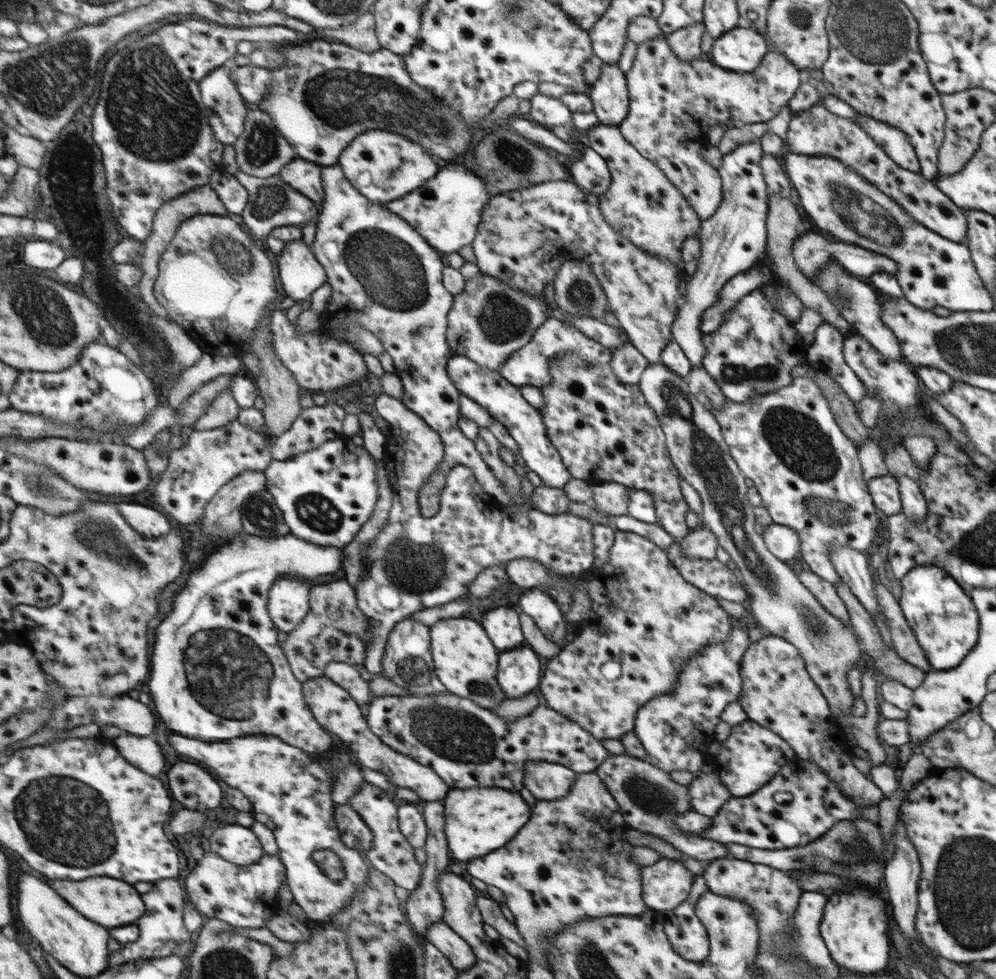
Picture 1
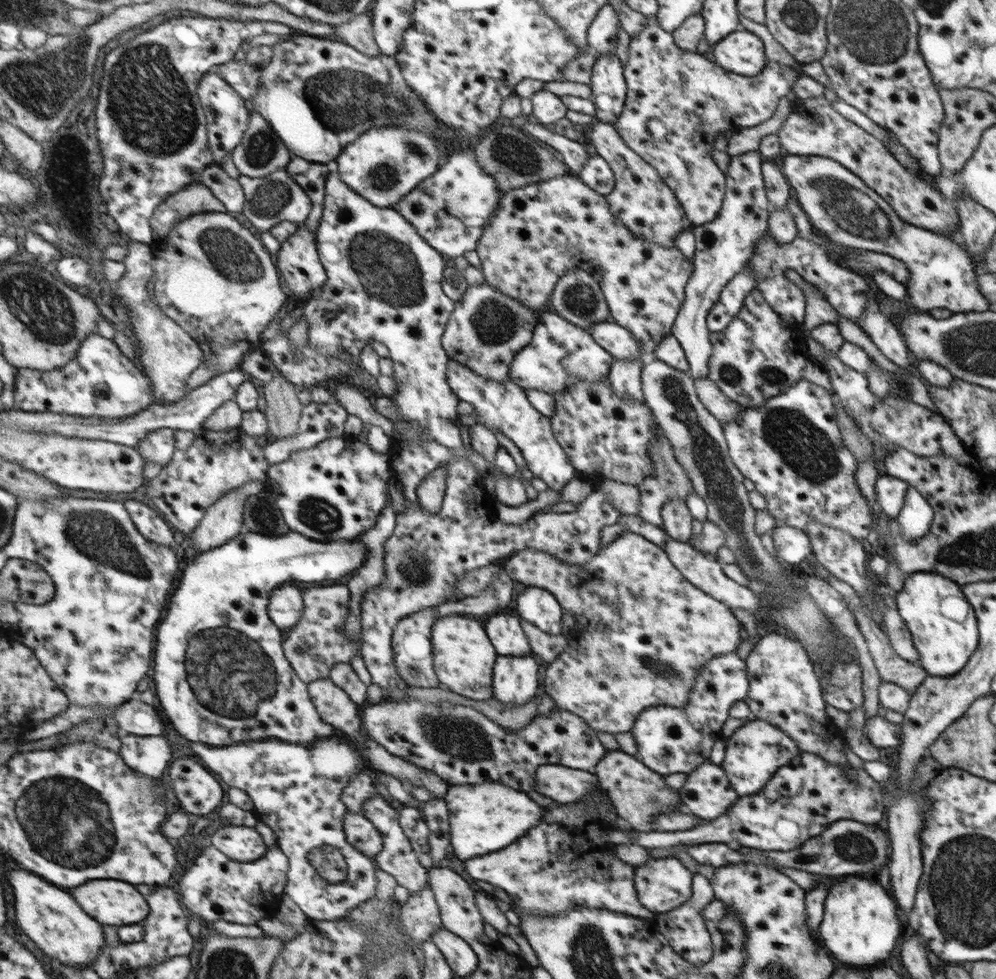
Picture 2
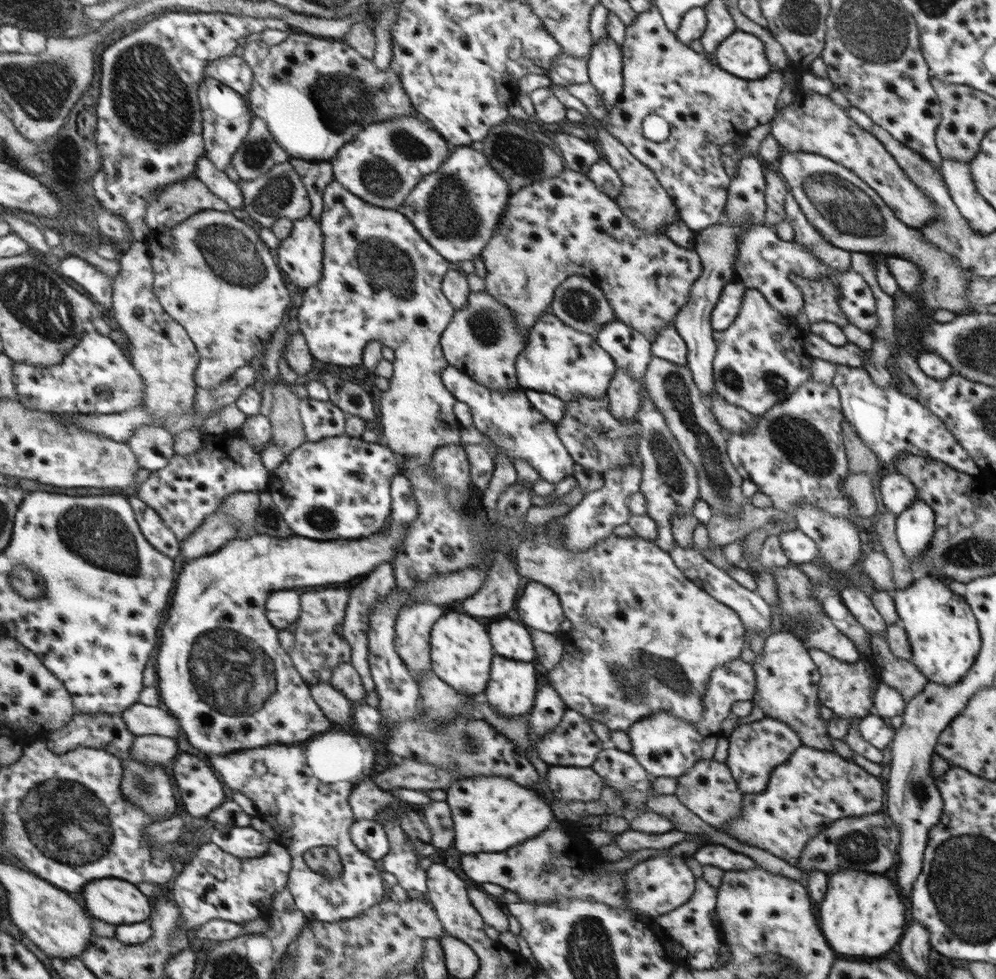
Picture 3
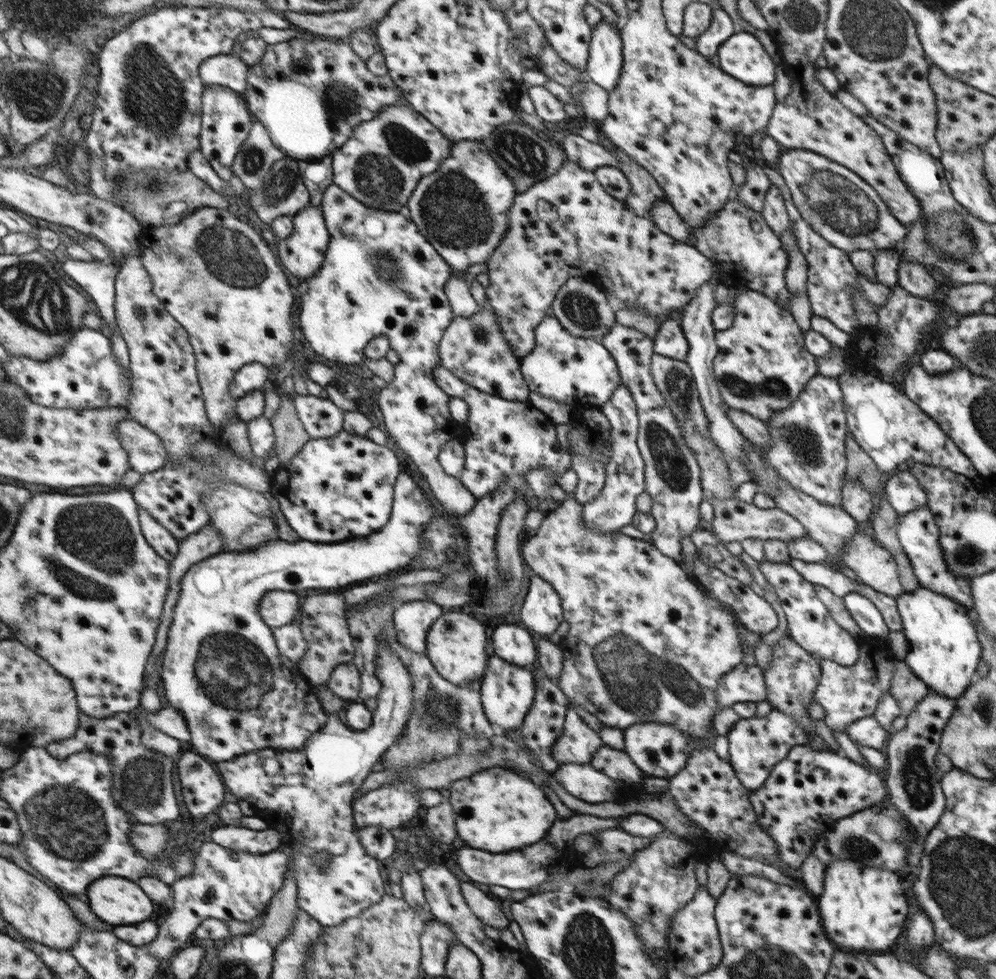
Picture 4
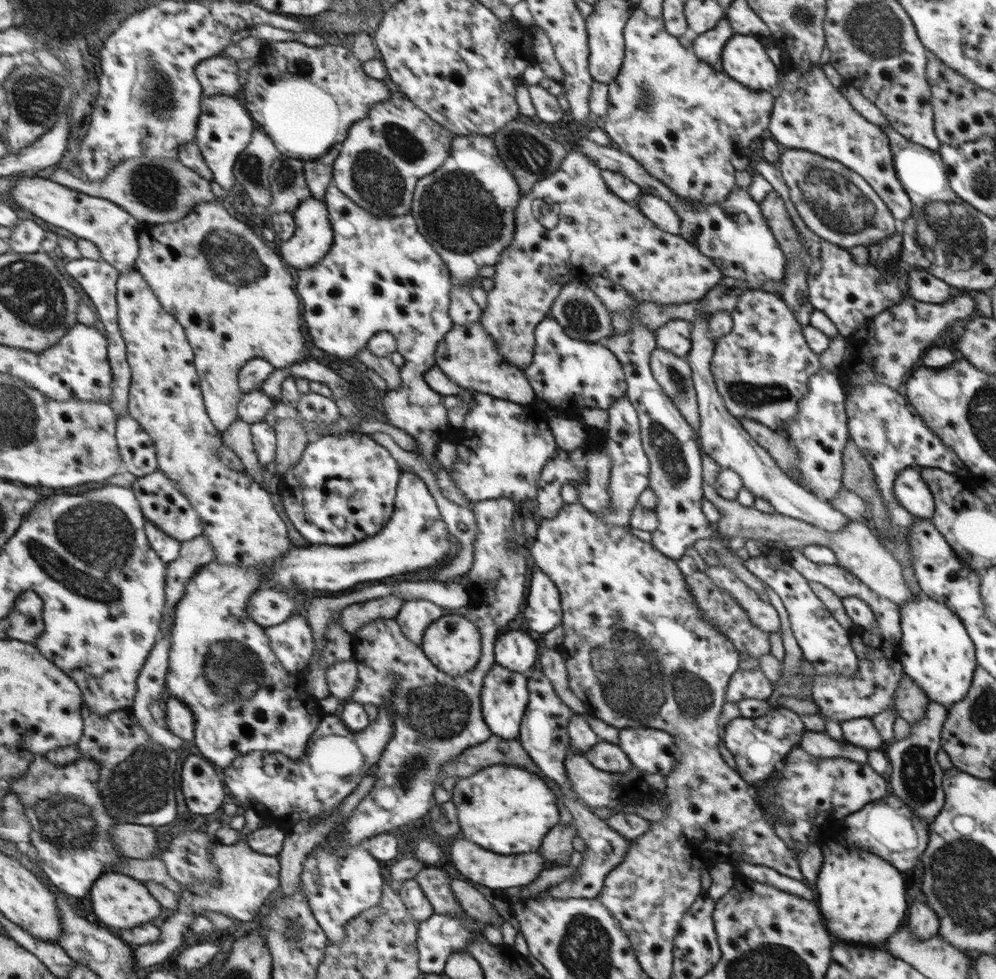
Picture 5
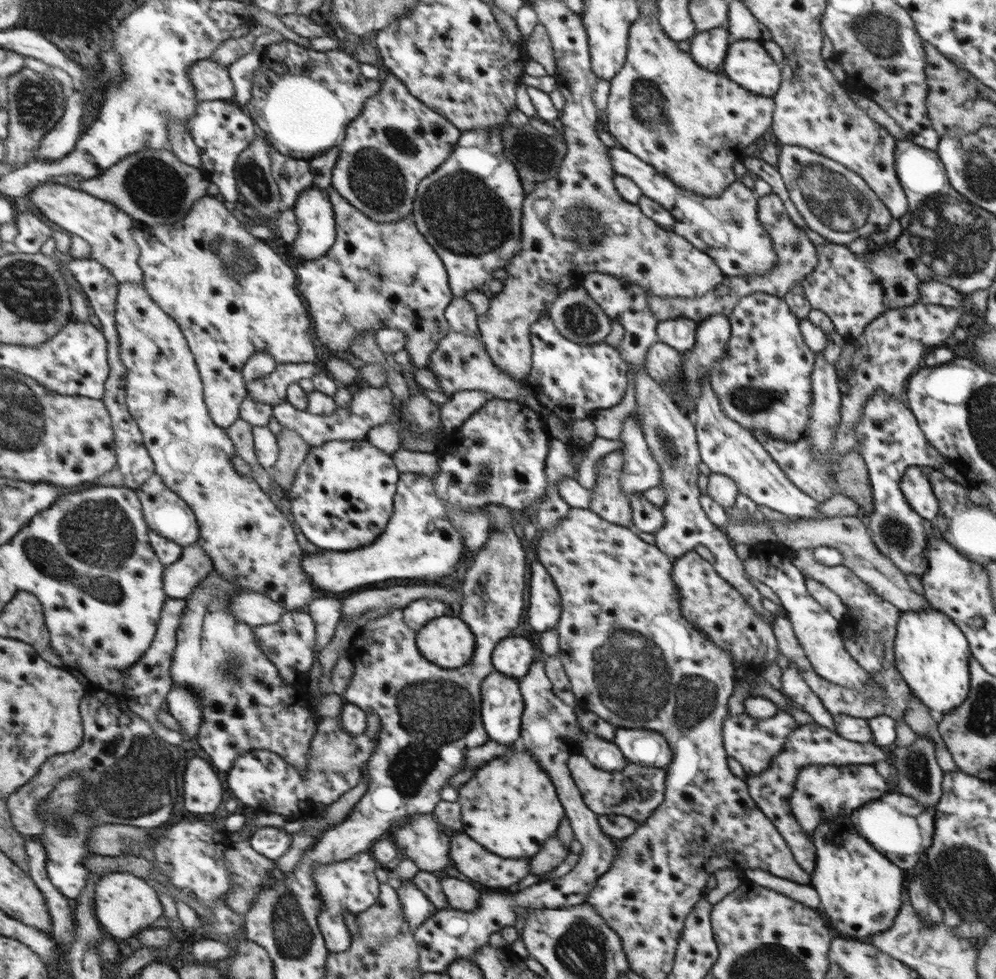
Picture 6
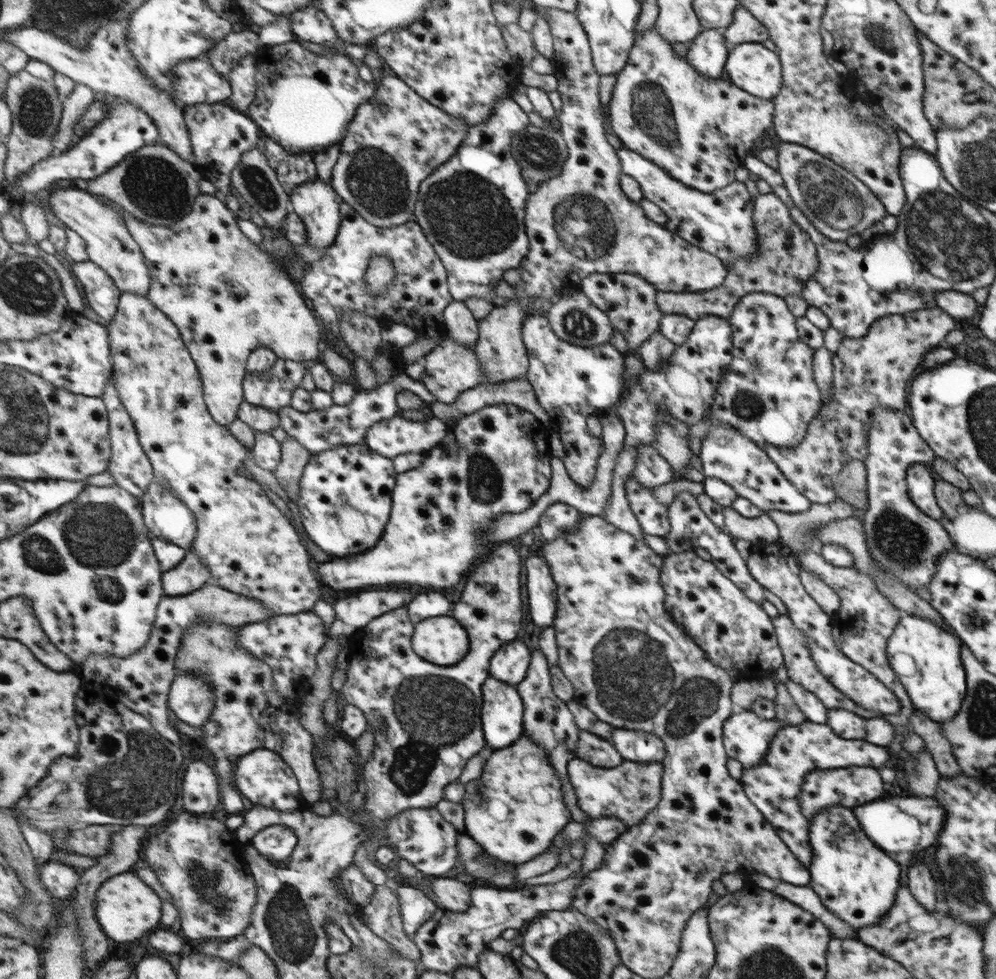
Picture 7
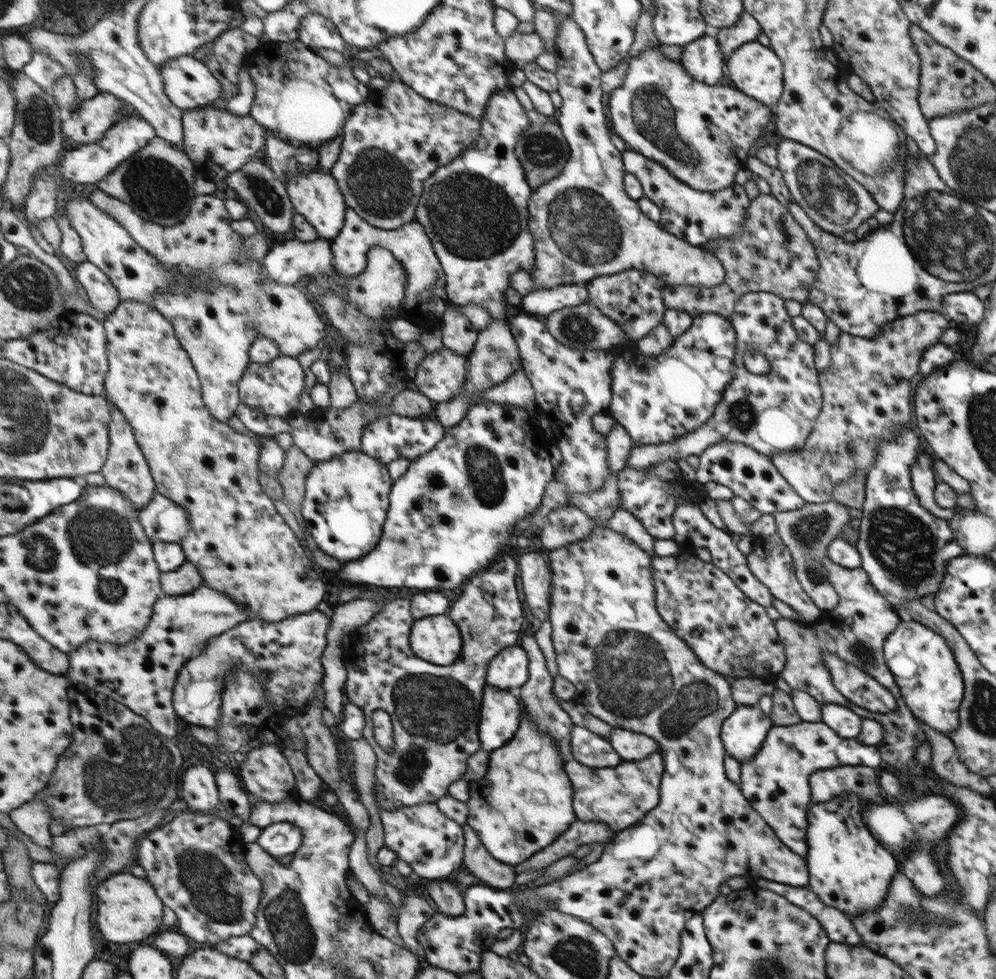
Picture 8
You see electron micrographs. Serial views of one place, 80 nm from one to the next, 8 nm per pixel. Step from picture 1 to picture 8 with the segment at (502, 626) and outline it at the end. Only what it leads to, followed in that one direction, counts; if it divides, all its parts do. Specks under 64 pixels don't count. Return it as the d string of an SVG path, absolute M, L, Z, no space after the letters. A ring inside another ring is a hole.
M520 645L501 649L488 664L485 682L497 690L513 690L526 681L527 658Z

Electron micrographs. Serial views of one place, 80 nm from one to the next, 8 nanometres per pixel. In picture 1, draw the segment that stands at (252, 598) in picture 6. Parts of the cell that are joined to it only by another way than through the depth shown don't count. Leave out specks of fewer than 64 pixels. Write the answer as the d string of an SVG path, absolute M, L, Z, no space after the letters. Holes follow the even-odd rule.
M283 577L272 586L268 609L283 632L293 632L312 612L312 587L300 578Z

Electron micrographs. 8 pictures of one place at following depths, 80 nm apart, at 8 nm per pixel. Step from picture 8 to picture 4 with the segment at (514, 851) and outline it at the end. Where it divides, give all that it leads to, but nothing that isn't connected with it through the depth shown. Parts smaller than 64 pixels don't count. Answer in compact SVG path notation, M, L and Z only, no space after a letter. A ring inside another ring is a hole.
M501 766L479 770L467 778L453 781L449 785L449 794L447 802L452 806L454 814L457 814L454 816L457 838L469 848L487 850L493 854L519 850L523 849L523 846L532 845L545 837L552 824L559 820L539 784L521 776L518 772L513 772L512 769Z

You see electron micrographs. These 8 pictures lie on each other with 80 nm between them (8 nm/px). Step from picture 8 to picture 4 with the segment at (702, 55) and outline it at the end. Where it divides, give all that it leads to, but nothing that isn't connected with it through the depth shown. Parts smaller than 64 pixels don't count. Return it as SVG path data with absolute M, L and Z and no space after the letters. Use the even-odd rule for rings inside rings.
M714 2L712 3L712 8L711 24L699 37L696 37L695 41L695 51L707 59L710 56L715 56L719 52L721 44L733 34L733 26L731 26L729 16Z

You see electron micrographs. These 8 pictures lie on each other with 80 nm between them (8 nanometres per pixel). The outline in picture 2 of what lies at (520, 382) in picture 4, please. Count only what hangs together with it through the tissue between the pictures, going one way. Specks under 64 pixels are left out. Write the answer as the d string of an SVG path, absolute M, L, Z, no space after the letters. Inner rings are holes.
M487 283L468 286L456 303L457 310L452 310L453 318L448 318L449 326L444 326L445 350L449 350L449 354L453 354L453 360L469 366L483 378L497 382L507 380L508 366L511 364L513 356L520 353L532 341L533 330L539 321L539 312L532 311L529 307L522 305L521 300L518 301L507 296Z

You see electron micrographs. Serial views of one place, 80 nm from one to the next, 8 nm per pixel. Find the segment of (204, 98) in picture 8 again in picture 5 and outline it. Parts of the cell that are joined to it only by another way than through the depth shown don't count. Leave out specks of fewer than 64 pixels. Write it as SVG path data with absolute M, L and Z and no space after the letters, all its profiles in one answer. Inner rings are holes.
M219 55L200 62L196 68L196 75L207 96L239 96L242 90L238 61L231 57Z

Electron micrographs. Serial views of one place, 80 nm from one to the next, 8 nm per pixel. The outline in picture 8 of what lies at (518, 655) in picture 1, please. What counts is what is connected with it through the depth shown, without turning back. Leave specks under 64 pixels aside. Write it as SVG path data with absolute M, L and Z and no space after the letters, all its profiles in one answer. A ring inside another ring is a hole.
M488 684L484 686L479 723L480 749L486 753L508 745L517 733L519 704L509 692L501 692Z

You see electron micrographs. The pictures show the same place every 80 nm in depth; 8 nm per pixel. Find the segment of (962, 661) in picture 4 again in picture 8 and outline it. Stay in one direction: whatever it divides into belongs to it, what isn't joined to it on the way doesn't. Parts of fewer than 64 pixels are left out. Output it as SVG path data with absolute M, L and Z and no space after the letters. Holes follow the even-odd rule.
M900 620L895 630L885 637L883 644L884 661L893 675L903 704L918 723L933 728L935 732L948 736L959 728L957 721L959 705L963 697L962 674L946 640L914 620Z

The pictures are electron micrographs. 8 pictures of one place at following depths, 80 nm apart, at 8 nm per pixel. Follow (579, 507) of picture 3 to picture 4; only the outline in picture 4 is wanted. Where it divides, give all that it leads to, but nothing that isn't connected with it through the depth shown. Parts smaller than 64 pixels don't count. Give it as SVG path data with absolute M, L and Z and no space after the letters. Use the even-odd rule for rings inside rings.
M623 383L619 384L599 409L610 422L610 460L604 466L604 486L597 496L583 504L580 520L590 530L613 532L630 524L636 513L635 498L644 492L644 461L636 445L638 418L629 389Z

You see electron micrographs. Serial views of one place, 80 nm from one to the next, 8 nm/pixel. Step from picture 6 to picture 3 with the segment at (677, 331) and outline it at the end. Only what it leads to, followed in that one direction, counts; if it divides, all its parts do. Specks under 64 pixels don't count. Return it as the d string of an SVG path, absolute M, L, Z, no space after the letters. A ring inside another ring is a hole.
M671 322L660 330L655 341L650 344L650 350L652 357L668 359L669 362L676 364L685 365L687 360L688 350L685 342Z

